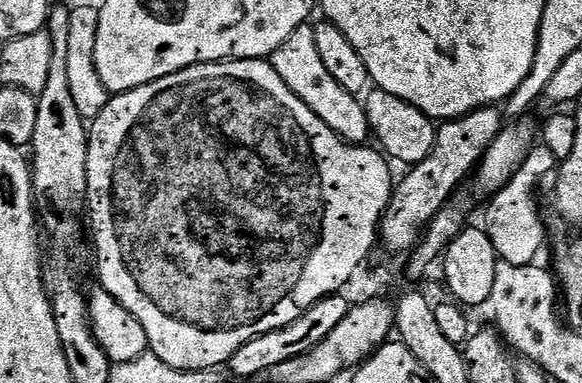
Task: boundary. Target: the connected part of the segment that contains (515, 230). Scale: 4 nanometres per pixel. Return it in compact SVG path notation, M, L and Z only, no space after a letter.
M543 144L529 149L526 162L520 167L506 187L489 199L486 218L483 222L485 232L494 243L497 257L506 264L528 265L538 257L537 254L544 242L544 230L538 216L538 208L534 200L536 186L557 169L558 162L550 150Z

